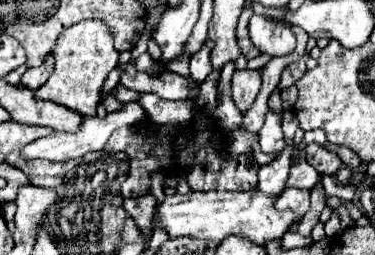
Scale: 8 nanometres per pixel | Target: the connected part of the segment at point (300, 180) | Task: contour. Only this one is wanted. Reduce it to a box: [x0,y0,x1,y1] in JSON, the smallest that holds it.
[285,161,319,189]

